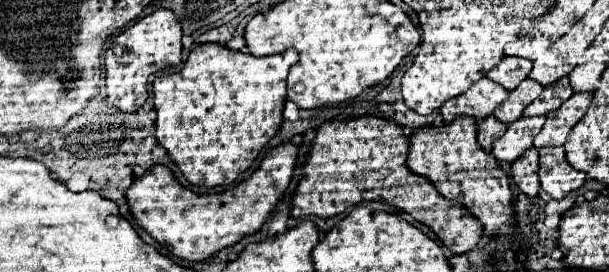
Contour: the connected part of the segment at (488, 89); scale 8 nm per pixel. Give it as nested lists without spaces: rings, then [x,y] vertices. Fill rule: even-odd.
[[[481,78],[465,94],[447,100],[439,110],[443,114],[443,122],[451,122],[455,116],[487,118],[501,102],[507,100],[507,96],[509,92],[501,84]]]

